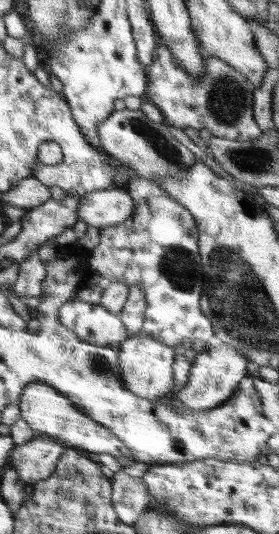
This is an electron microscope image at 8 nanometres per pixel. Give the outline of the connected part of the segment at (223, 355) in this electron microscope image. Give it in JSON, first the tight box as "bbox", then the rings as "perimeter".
{"bbox":[174,344,251,410],"perimeter":[[[220,344],[220,348],[207,346],[204,351],[195,356],[192,368],[190,368],[188,382],[186,382],[184,388],[176,391],[178,392],[178,398],[174,398],[174,401],[193,410],[215,408],[232,397],[239,388],[240,380],[251,372],[250,362],[244,357],[244,353],[240,354],[238,349],[228,344]]]}

